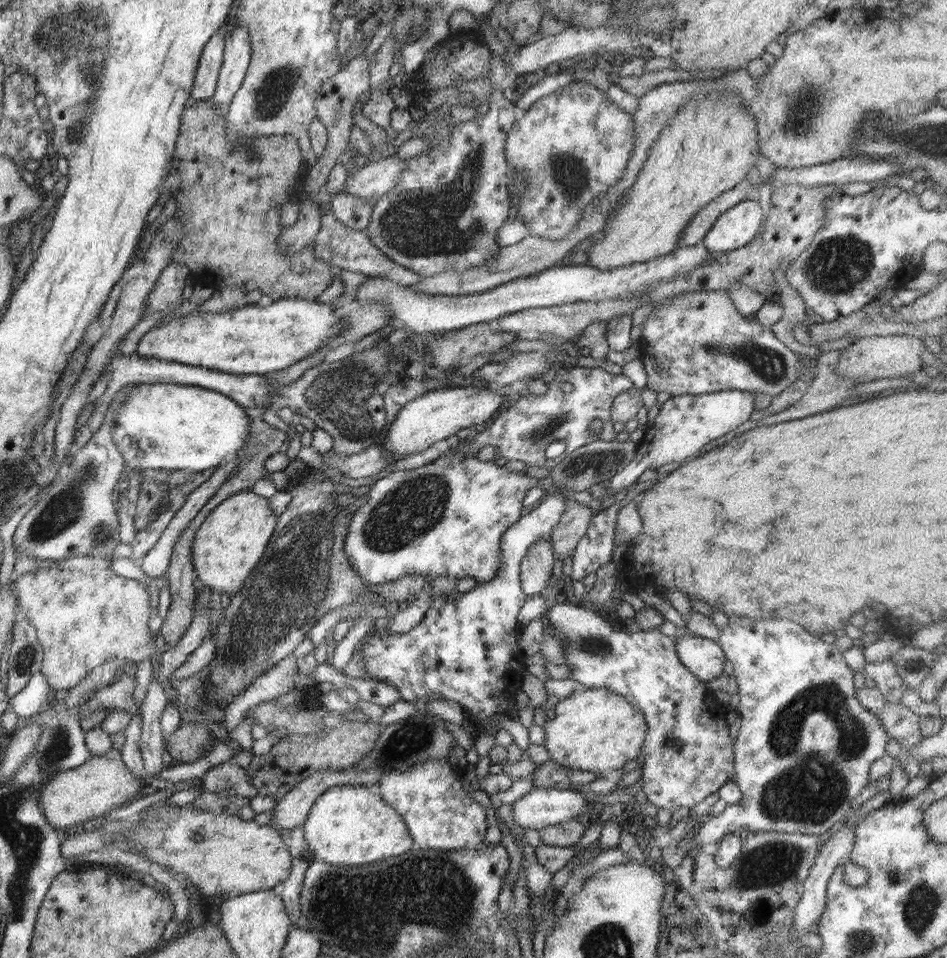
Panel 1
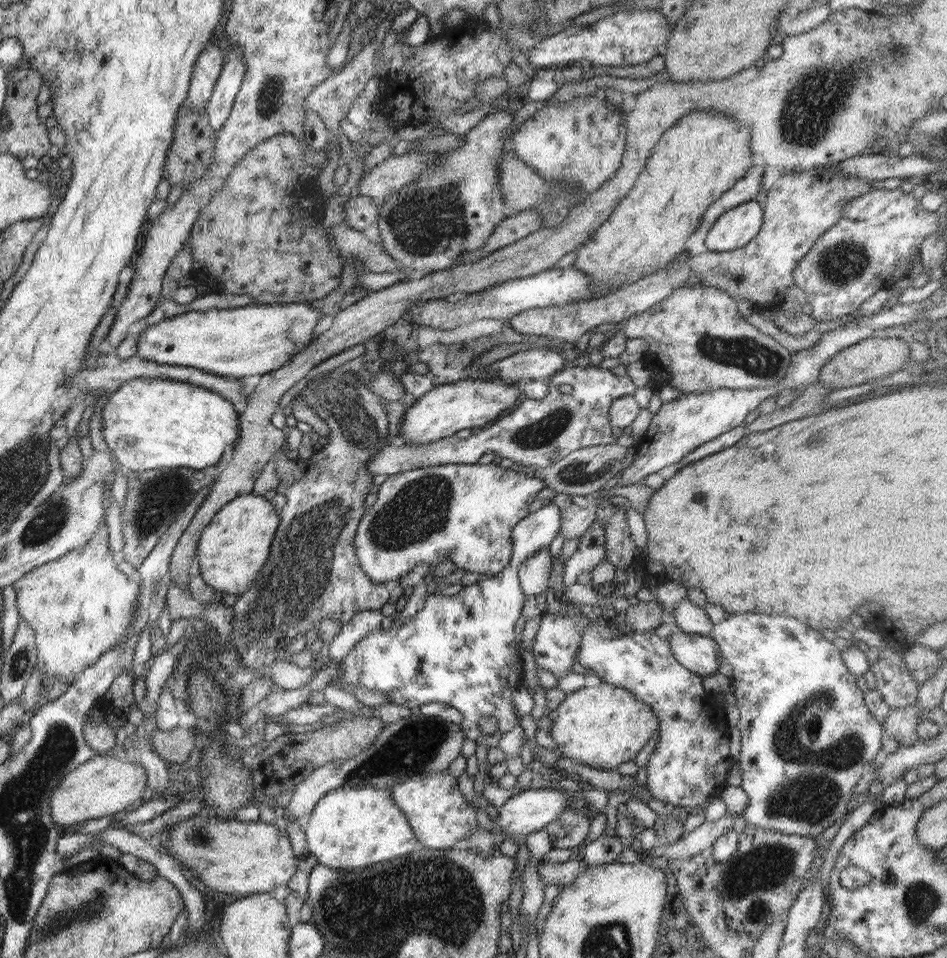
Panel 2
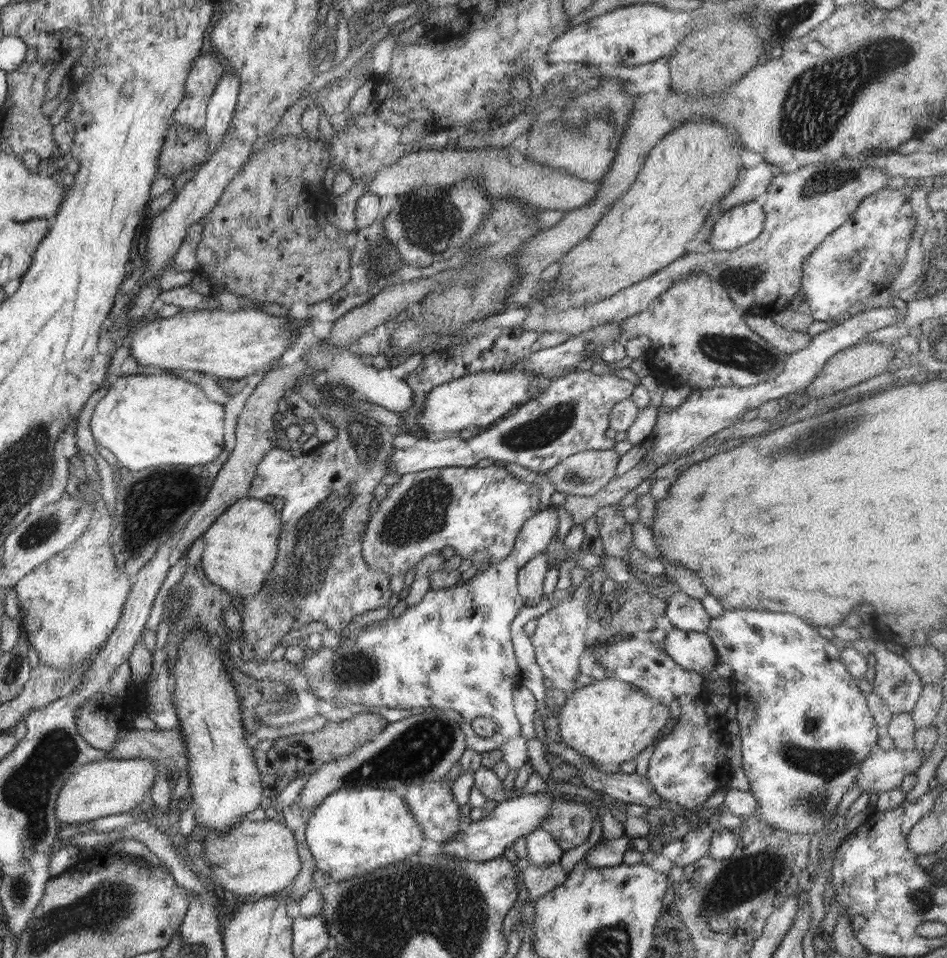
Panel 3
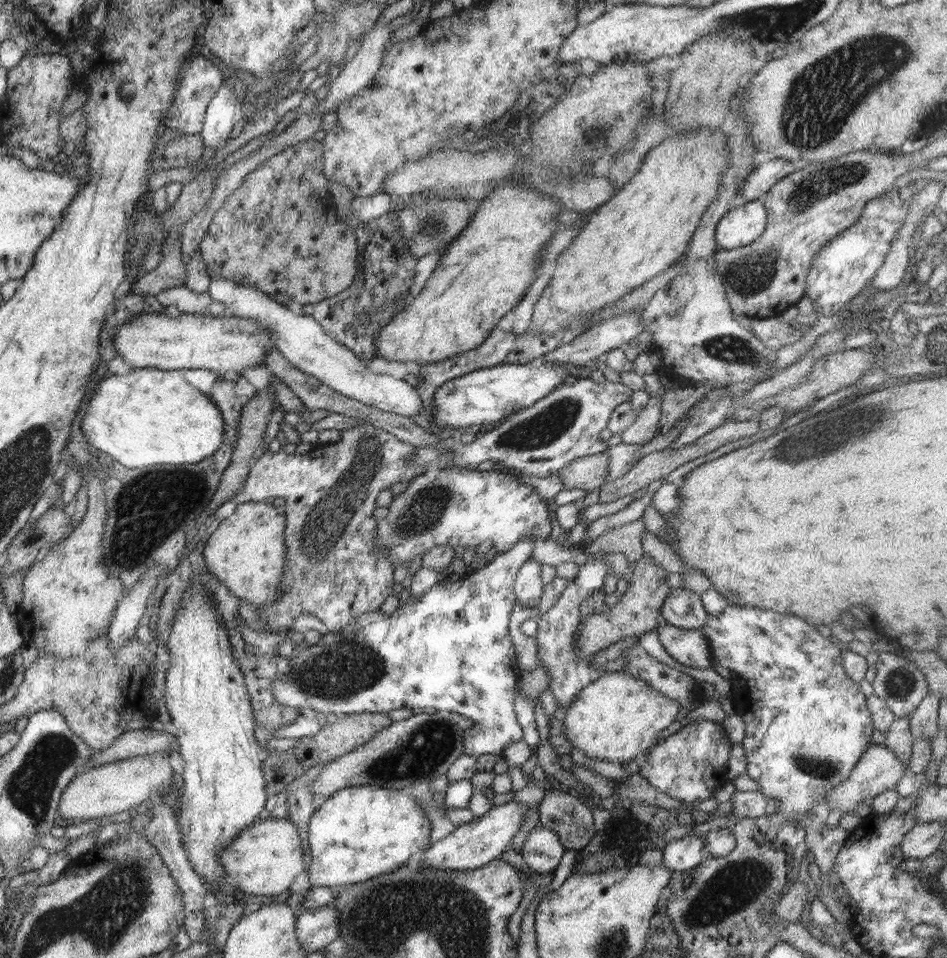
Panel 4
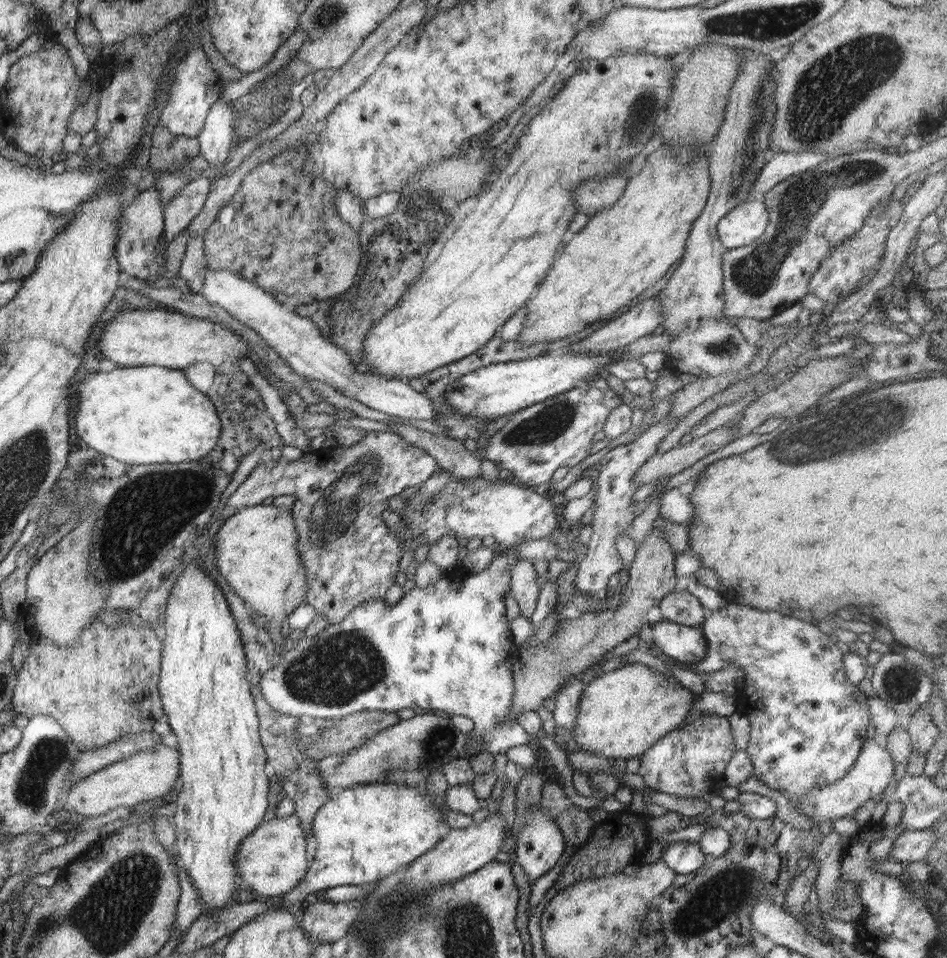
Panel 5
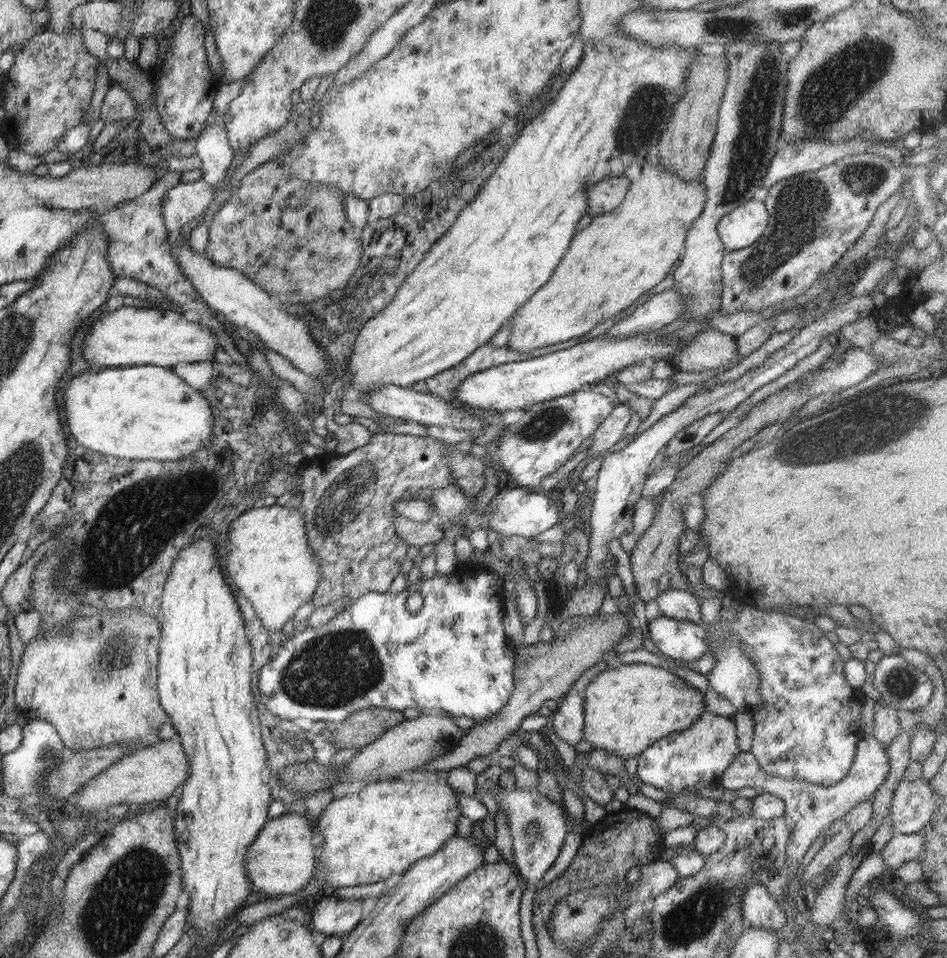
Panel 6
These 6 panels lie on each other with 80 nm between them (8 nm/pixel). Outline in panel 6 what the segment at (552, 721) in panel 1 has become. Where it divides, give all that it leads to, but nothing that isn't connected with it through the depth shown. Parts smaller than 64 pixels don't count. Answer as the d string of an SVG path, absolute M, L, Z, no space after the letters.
M617 664L609 666L583 690L584 730L582 740L589 742L596 750L605 750L610 754L628 759L644 752L663 737L678 731L684 731L690 726L704 708L702 691L691 687L682 678L672 674L662 667L656 668L650 664Z

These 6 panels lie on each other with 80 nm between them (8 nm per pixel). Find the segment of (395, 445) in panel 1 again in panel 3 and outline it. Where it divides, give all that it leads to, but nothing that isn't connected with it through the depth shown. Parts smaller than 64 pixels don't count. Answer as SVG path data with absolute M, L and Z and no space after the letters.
M507 369L490 372L476 372L462 376L446 384L438 385L430 390L421 414L418 415L418 435L426 437L434 432L456 432L464 428L486 427L497 423L497 419L504 418L510 410L536 398L528 391L528 386L546 388L550 378L537 376L531 372L522 372L519 369Z

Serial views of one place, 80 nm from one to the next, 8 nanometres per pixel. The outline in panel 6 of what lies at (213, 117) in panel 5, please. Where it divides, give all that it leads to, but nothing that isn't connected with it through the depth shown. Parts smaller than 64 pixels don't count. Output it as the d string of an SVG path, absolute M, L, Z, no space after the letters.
M218 117L196 140L195 154L200 158L201 180L210 186L224 183L226 171L231 166L235 154L228 144L228 136L224 130L223 117Z

